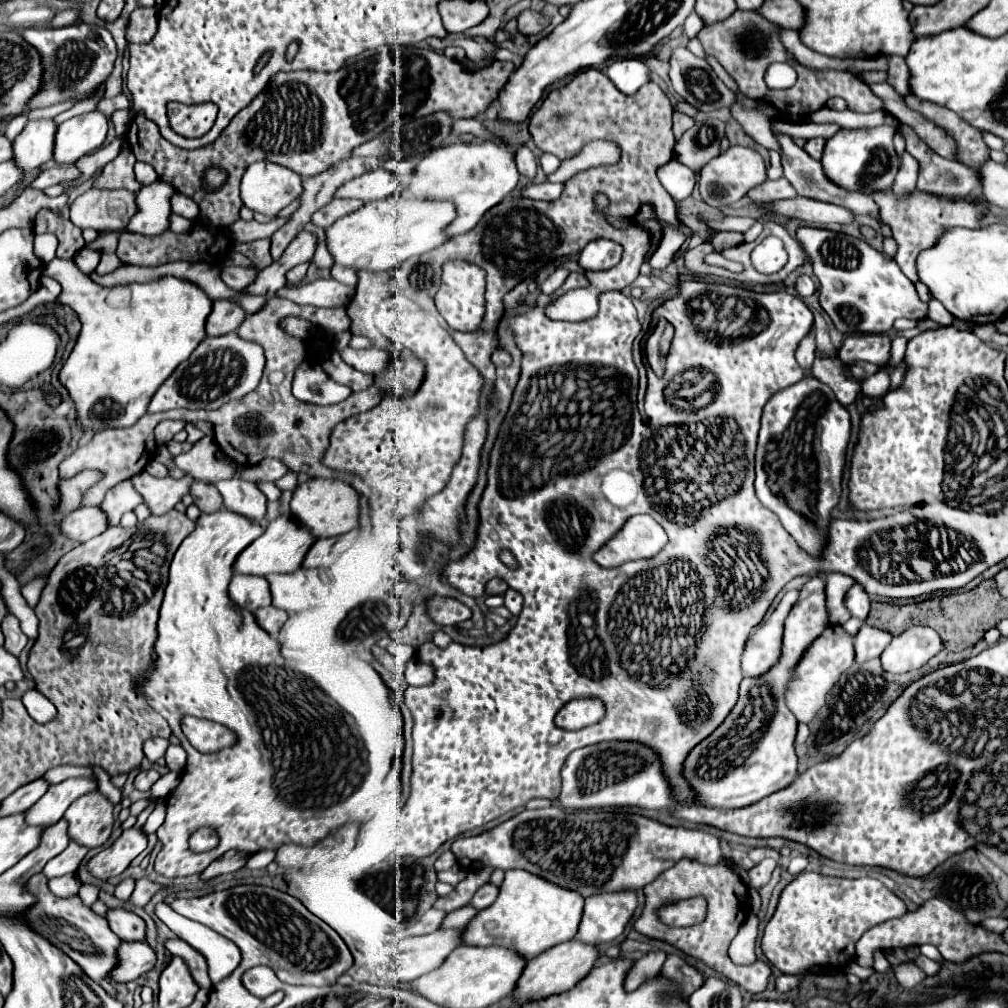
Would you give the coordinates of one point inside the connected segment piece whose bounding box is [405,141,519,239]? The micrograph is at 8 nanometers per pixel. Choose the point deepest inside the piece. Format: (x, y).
(476, 177)

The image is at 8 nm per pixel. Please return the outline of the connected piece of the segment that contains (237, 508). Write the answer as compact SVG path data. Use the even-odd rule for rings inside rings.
M233 477L233 479L217 481L215 487L223 495L223 505L227 509L261 523L261 519L265 517L267 497L257 487L257 483L245 481L241 477Z

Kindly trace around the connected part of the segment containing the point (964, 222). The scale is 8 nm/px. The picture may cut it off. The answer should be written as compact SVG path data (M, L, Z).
M889 189L883 193L873 193L873 201L879 205L879 219L887 223L893 231L893 239L899 245L899 251L895 255L895 261L899 261L899 267L911 281L917 283L915 279L915 257L919 249L927 249L927 245L933 245L947 229L947 225L957 225L957 227L979 227L979 219L985 213L983 205L967 203L967 201L943 201L939 197L923 197L923 193L911 193L905 197L895 197Z

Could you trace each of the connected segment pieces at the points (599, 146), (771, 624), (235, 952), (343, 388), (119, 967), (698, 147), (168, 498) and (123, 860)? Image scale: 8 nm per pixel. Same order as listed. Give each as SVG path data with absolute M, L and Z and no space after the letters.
M593 141L593 143L585 145L583 151L577 157L563 161L561 167L555 173L547 175L547 181L563 183L583 169L589 169L589 167L595 167L595 165L611 165L611 163L617 163L617 161L619 161L619 149L617 149L615 143Z
M787 591L775 611L767 615L755 629L755 633L747 639L741 669L745 677L765 675L771 665L777 665L781 655L781 637L783 637L783 623L797 599L799 591Z
M165 901L155 905L155 917L163 921L177 937L187 939L189 945L193 945L207 957L209 977L213 985L217 985L237 969L241 961L241 953L231 941L227 941L219 933L203 927L197 921L181 917Z
M303 361L295 369L293 395L307 403L331 405L331 403L345 401L351 395L351 389L347 385L341 385L341 383L333 381L331 377L327 377L327 373L321 369L321 365Z
M121 943L117 947L117 965L109 973L113 983L129 983L151 971L155 965L155 951L143 943Z
M695 121L695 125L675 141L673 157L697 173L703 165L721 153L723 135L725 125L721 121Z
M141 471L135 477L131 477L133 487L143 497L143 503L151 509L151 515L165 515L167 511L171 511L181 501L181 497L189 493L191 481L191 475L177 481L171 477L157 479L151 477L147 471Z
M133 827L123 831L113 845L103 847L97 855L87 859L85 867L93 877L107 881L111 877L121 875L145 847L147 837L141 833L139 827Z

